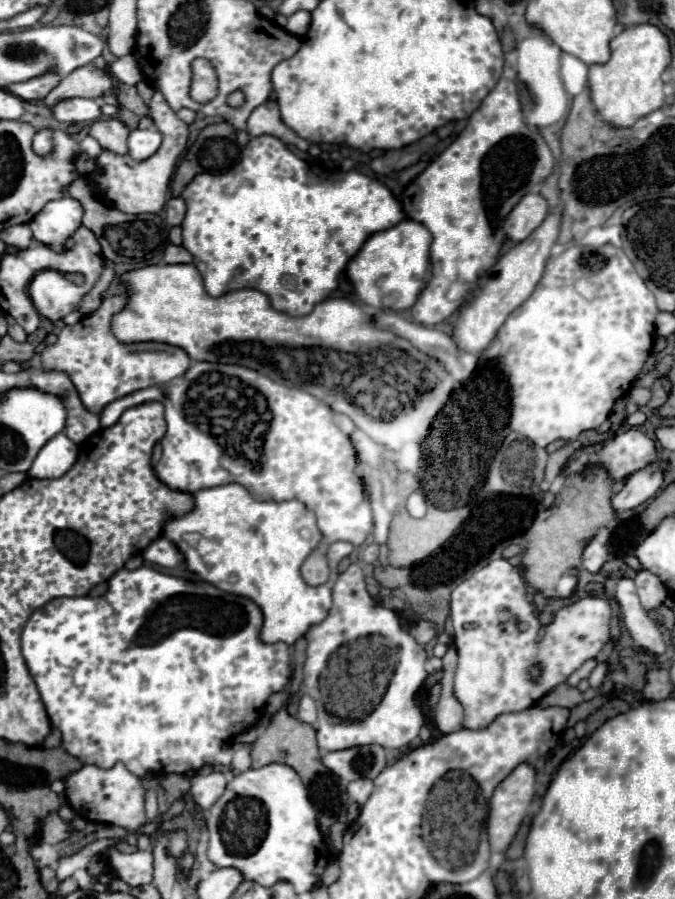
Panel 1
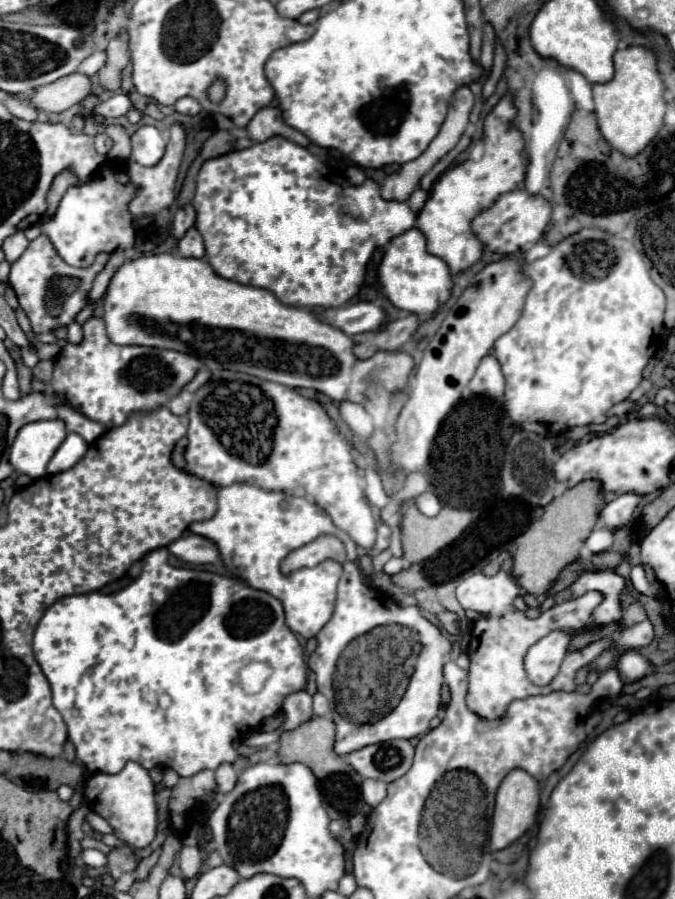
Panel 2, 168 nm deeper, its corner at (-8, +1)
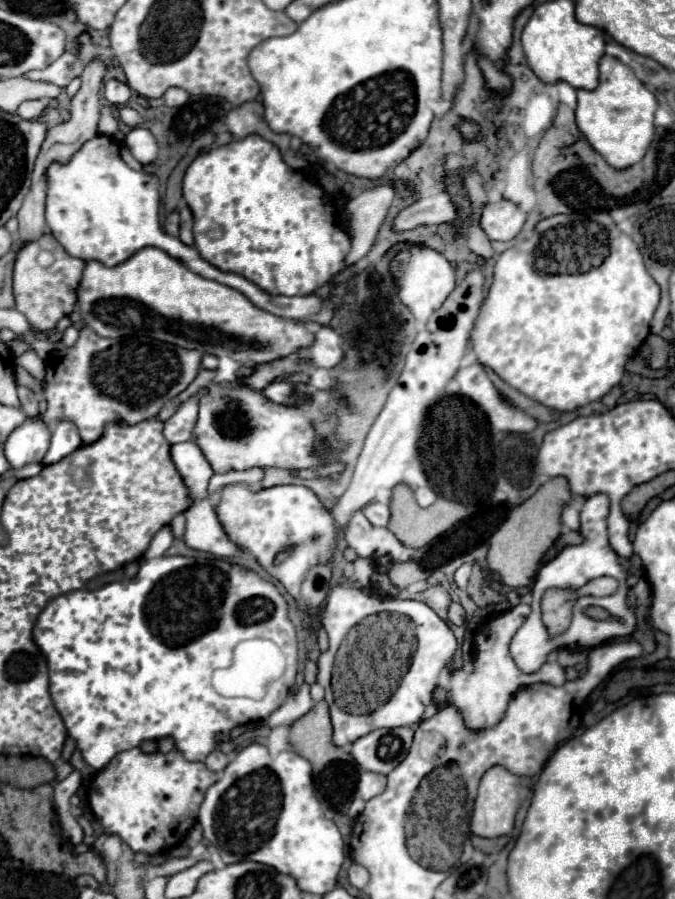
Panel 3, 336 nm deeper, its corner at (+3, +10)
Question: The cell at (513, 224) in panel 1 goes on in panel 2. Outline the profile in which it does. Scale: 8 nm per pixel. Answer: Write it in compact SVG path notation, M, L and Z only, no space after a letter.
M524 189L510 191L500 195L488 209L482 209L472 219L472 233L482 241L482 245L494 253L510 255L520 251L526 243L534 243L542 239L548 223L550 223L550 203L544 197L530 195Z

